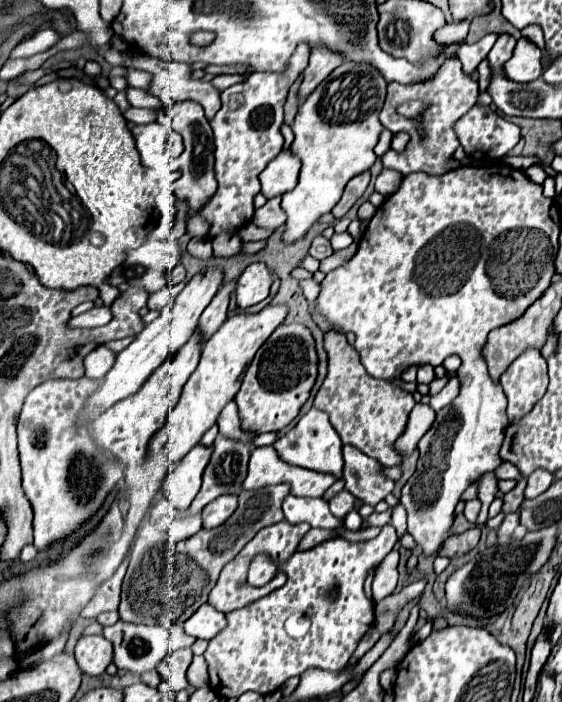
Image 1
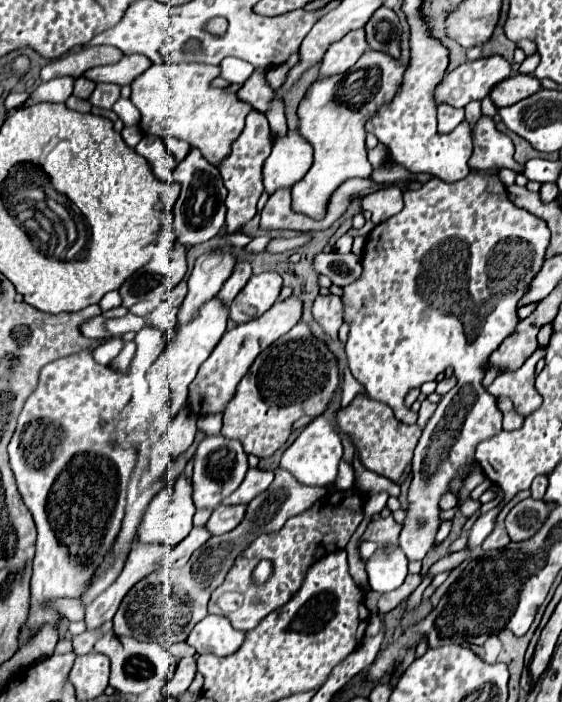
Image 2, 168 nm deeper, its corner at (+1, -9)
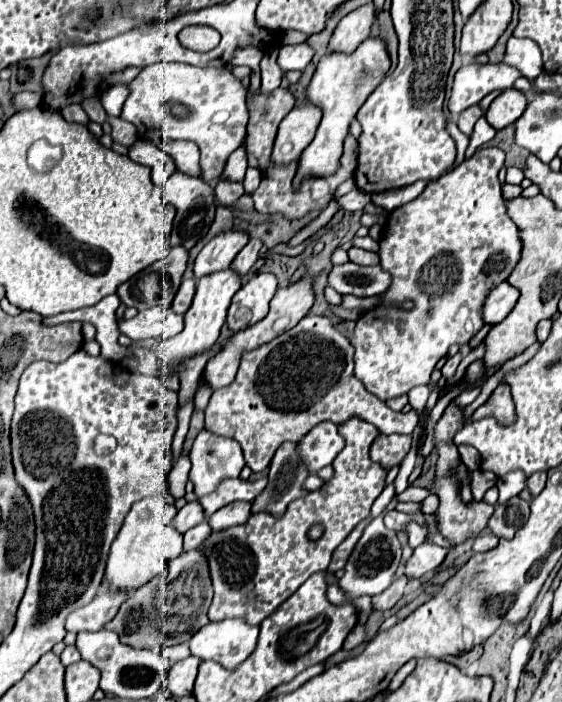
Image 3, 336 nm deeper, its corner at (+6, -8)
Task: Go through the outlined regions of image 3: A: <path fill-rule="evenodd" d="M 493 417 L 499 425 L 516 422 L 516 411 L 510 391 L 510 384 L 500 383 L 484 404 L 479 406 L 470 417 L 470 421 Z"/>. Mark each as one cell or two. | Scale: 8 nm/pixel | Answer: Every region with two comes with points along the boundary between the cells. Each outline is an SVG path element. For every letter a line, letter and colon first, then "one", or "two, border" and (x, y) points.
A: one

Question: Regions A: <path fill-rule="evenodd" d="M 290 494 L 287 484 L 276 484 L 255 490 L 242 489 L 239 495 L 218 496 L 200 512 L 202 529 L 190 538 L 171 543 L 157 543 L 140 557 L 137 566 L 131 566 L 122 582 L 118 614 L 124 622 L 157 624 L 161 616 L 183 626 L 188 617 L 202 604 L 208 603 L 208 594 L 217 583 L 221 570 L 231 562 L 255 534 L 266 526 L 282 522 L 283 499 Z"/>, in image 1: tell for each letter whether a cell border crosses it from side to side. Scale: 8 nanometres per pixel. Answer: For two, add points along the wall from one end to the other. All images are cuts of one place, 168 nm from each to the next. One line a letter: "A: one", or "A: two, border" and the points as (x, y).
A: two, border (238, 495), (235, 511), (230, 516), (215, 527), (202, 529)

